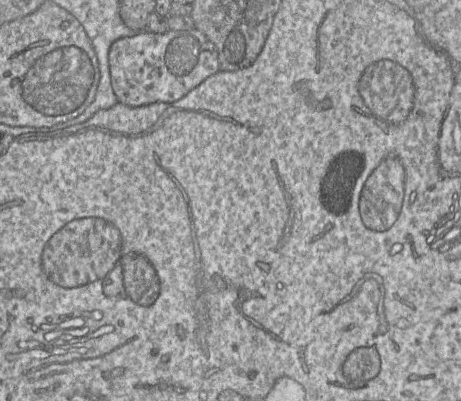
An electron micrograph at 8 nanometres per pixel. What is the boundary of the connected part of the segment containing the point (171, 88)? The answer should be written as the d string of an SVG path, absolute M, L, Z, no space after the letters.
M198 29L168 30L156 34L147 30L135 32L112 43L109 50L111 85L118 102L138 107L155 102L175 102L197 87L207 77L220 71L215 45Z

